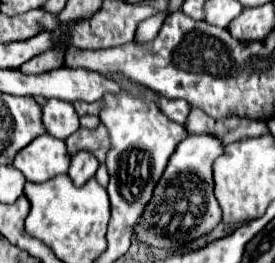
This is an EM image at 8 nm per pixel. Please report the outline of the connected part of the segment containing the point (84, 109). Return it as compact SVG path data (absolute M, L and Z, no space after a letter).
M103 99L95 103L73 103L73 107L79 115L99 115L103 111Z

